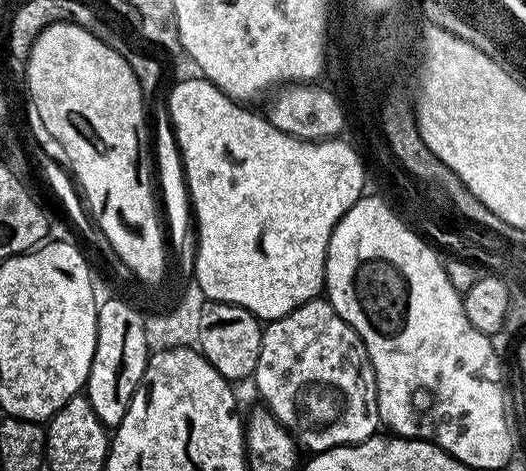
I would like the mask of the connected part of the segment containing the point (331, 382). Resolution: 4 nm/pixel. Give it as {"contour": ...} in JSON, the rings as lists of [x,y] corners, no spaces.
{"contour":[[[317,297],[311,299],[301,307],[295,307],[293,311],[286,313],[281,319],[271,320],[263,328],[263,333],[262,349],[258,353],[258,365],[254,376],[256,391],[264,398],[261,399],[263,406],[267,407],[268,412],[296,438],[296,442],[301,448],[307,449],[309,447],[309,452],[319,453],[328,451],[331,447],[349,447],[351,443],[361,443],[377,434],[381,421],[378,413],[378,397],[376,396],[376,378],[374,377],[372,362],[366,353],[366,345],[362,341],[362,337],[358,337],[356,330],[346,321],[342,321],[342,317],[338,317],[334,305],[328,302],[327,298]]]}

